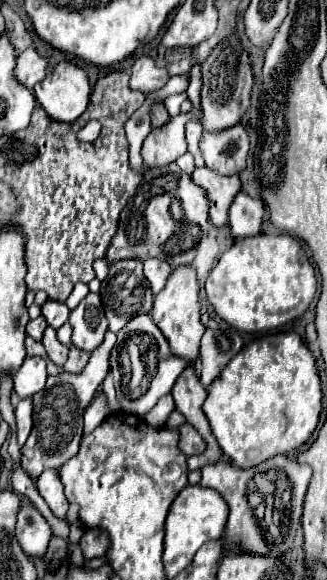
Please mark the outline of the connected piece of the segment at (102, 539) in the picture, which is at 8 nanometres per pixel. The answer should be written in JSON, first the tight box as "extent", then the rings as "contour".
{"extent":[79,529,109,559],"contour":[[[89,529],[81,537],[79,545],[83,549],[83,557],[85,559],[103,557],[103,555],[107,555],[107,549],[109,549],[109,537],[101,529]]]}

